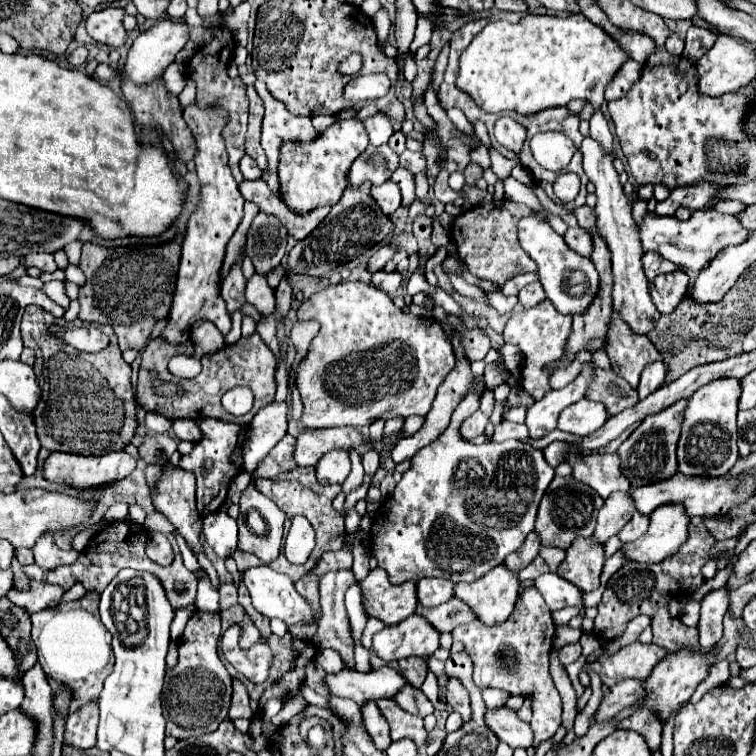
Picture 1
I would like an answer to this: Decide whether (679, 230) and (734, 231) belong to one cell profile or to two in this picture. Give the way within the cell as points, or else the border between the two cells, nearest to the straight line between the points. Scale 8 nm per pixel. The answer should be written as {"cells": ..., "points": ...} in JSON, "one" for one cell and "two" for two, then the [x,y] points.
{"cells":"one","points":[[705,235]]}

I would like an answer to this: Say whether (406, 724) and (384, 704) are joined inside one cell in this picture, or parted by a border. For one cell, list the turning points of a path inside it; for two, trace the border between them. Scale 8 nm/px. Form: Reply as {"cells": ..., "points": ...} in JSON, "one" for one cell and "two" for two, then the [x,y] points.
{"cells":"one","points":[[396,715]]}

